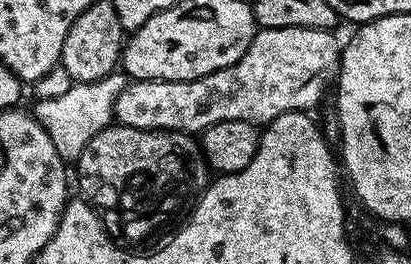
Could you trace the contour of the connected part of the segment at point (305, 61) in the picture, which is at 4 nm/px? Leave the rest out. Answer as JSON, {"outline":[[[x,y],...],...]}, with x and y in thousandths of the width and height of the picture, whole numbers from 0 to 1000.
{"outline":[[[703,102],[701,110],[620,114],[613,170],[564,246],[535,261],[526,277],[506,277],[496,292],[457,307],[399,307],[397,299],[341,299],[309,311],[299,345],[285,348],[277,383],[277,451],[302,477],[319,481],[319,500],[377,496],[397,504],[489,504],[504,481],[535,458],[603,458],[620,473],[659,466],[681,428],[703,420],[752,424],[783,375],[793,326],[815,311],[827,235],[827,163],[813,152],[810,114],[740,110]]]}

